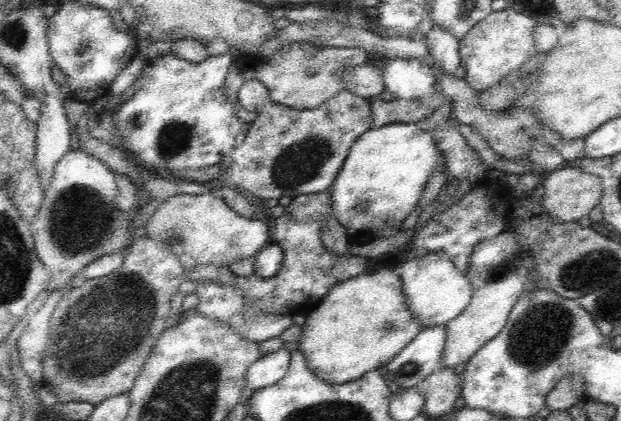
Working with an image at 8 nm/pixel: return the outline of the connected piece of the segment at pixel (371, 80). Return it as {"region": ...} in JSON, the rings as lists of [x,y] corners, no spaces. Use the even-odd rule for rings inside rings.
{"region":[[[369,64],[345,71],[341,82],[345,90],[363,98],[375,97],[386,89],[382,71]]]}

